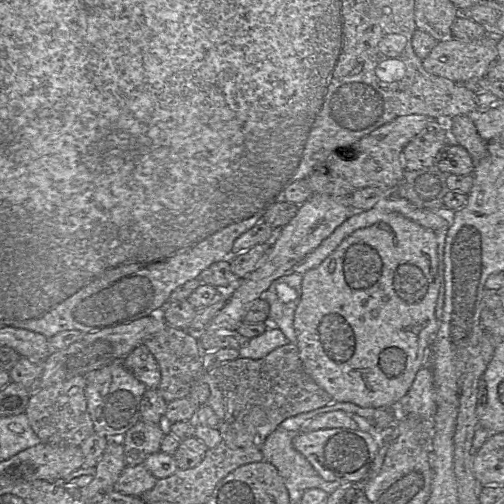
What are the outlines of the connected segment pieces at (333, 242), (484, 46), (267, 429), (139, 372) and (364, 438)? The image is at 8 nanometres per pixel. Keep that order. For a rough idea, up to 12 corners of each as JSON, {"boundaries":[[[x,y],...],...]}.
{"boundaries":[[[435,164],[406,171],[397,193],[351,216],[292,272],[318,267],[351,233],[397,212],[435,233],[439,284],[449,222],[449,174]],[[496,37],[438,42],[424,69],[455,83],[486,77]],[[296,343],[204,371],[222,440],[332,403]],[[141,344],[124,364],[147,389],[157,390],[160,368]],[[358,429],[299,430],[325,481],[362,483],[380,447]]]}

